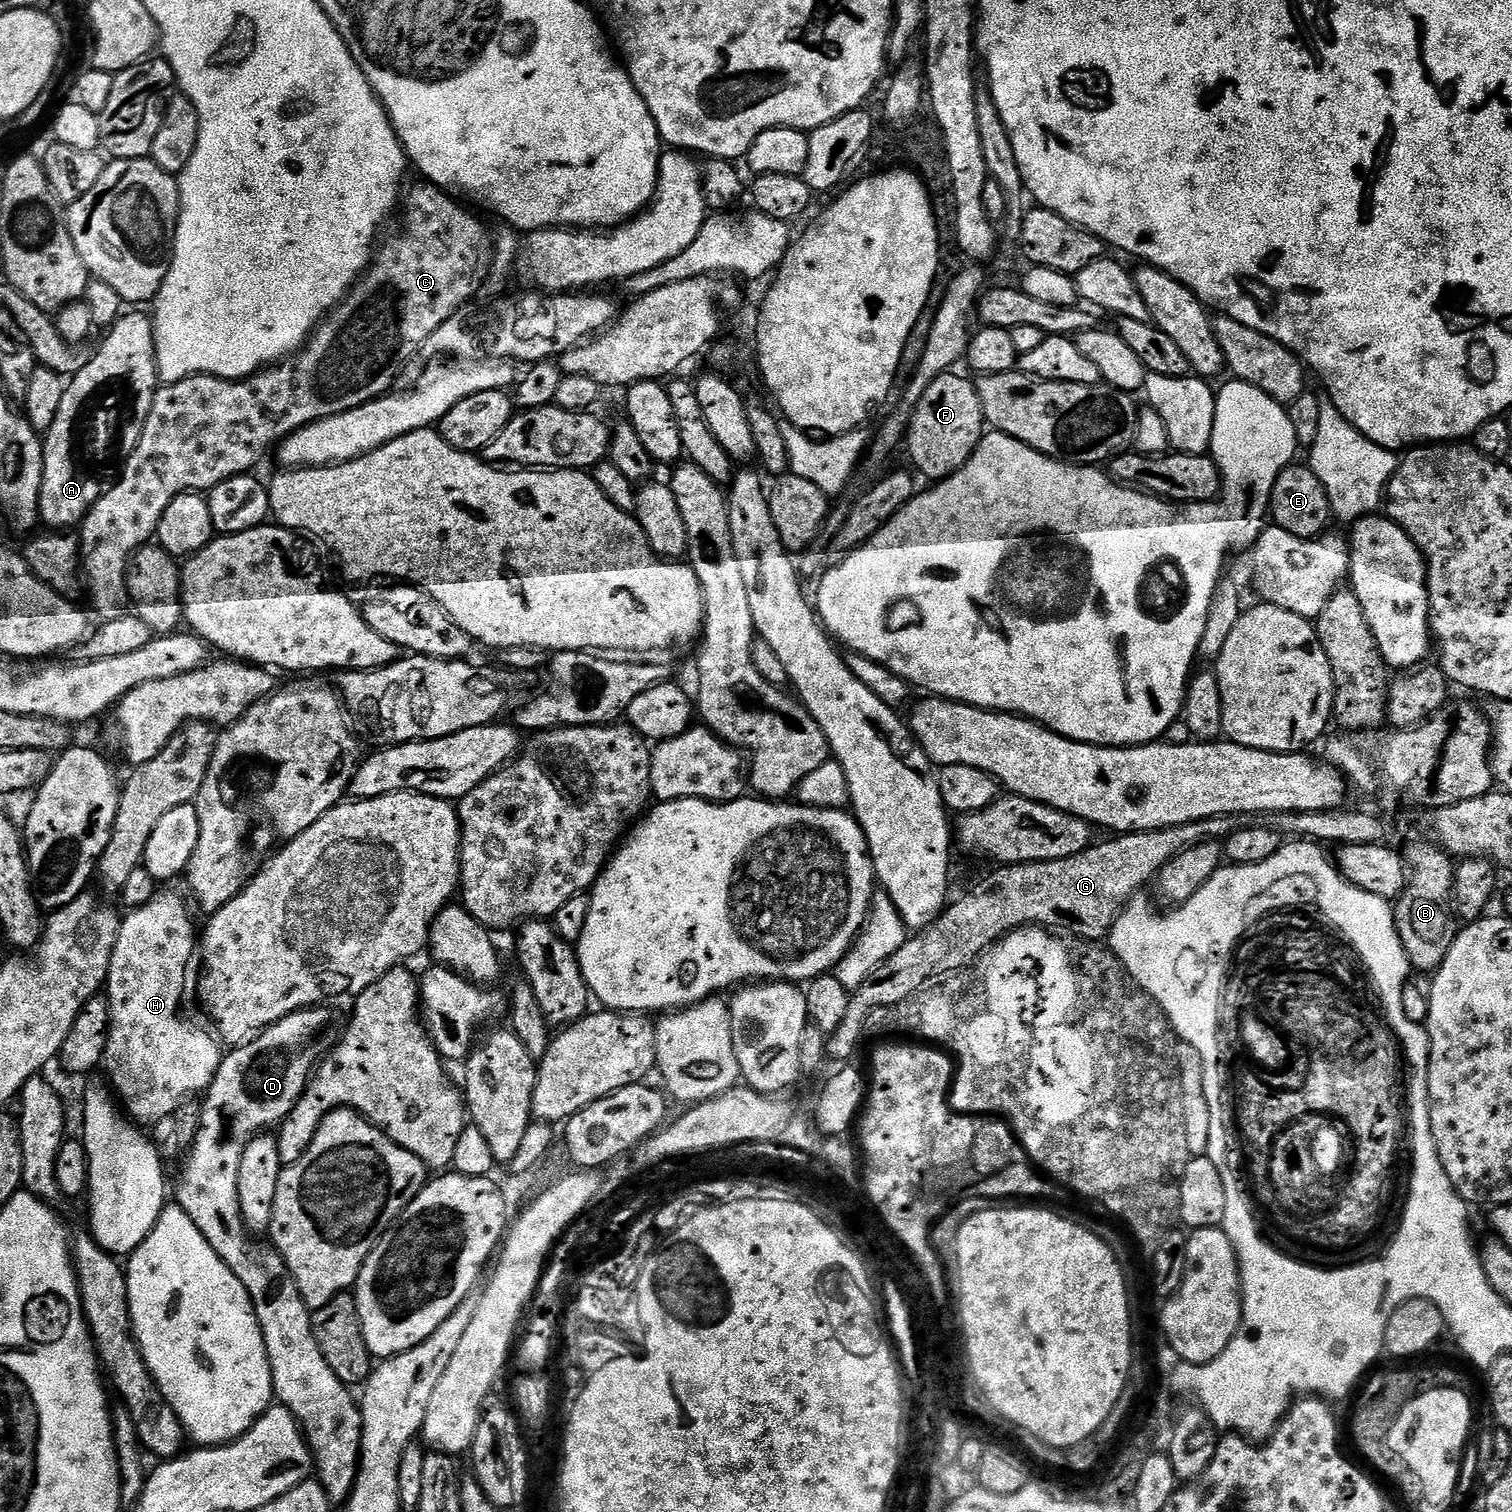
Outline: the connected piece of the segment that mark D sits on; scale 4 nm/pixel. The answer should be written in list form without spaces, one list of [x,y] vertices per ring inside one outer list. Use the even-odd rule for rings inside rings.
[[[328,1006],[303,1008],[301,1012],[295,1012],[276,1024],[271,1024],[257,1040],[241,1048],[231,1049],[221,1059],[216,1077],[212,1079],[212,1085],[203,1097],[201,1126],[191,1148],[187,1149],[188,1161],[180,1172],[180,1185],[176,1188],[174,1200],[190,1218],[190,1222],[198,1226],[202,1238],[206,1238],[206,1242],[214,1246],[214,1254],[218,1254],[218,1258],[222,1258],[222,1262],[226,1262],[226,1266],[234,1270],[238,1282],[246,1286],[260,1323],[262,1338],[266,1342],[275,1399],[283,1407],[289,1408],[292,1416],[299,1421],[300,1431],[304,1433],[304,1438],[312,1449],[314,1468],[318,1473],[320,1484],[333,1505],[340,1506],[351,1496],[360,1469],[362,1450],[360,1406],[357,1397],[354,1398],[348,1393],[351,1392],[349,1385],[340,1381],[334,1370],[330,1370],[330,1362],[326,1362],[318,1346],[318,1338],[314,1338],[313,1309],[306,1306],[298,1290],[298,1282],[294,1282],[286,1262],[271,1243],[259,1244],[256,1241],[259,1239],[250,1235],[244,1224],[244,1215],[238,1198],[238,1174],[246,1146],[256,1136],[275,1129],[288,1119],[295,1110],[296,1103],[308,1089],[308,1081],[312,1079],[320,1061],[329,1055],[338,1043],[338,1028],[336,1032],[336,1020],[332,1017],[330,1009]]]

